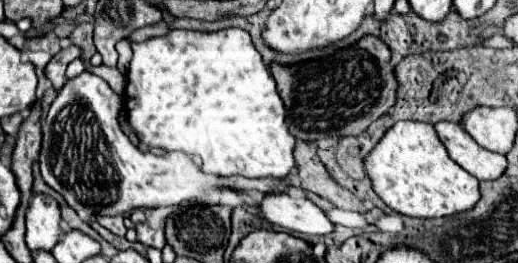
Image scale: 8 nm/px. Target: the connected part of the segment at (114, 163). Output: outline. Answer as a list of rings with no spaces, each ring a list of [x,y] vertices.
[[[83,70],[79,76],[69,78],[53,100],[41,128],[43,148],[39,156],[43,180],[57,190],[75,212],[89,212],[93,216],[127,214],[133,208],[145,206],[173,206],[183,200],[195,198],[205,190],[217,188],[241,188],[267,192],[287,192],[287,184],[271,178],[221,178],[203,174],[197,158],[173,152],[171,156],[143,154],[117,126],[117,112],[123,106],[123,98],[115,94],[109,84]]]

